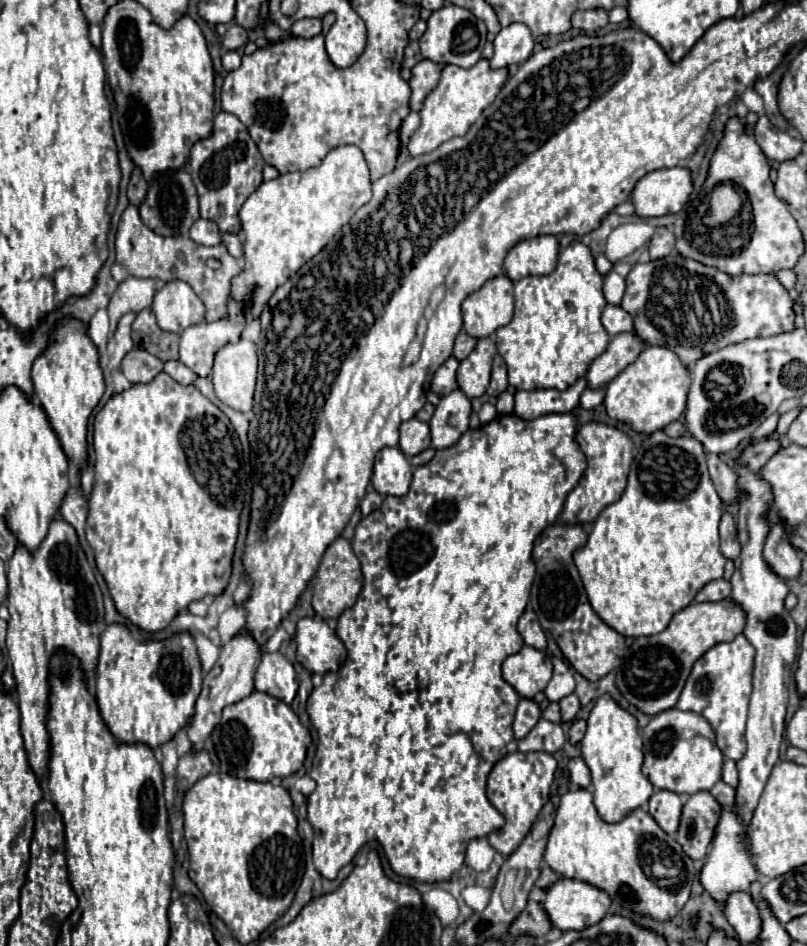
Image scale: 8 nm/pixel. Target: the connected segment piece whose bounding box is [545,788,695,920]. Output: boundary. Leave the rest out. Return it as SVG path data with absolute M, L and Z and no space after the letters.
M569 788L559 802L559 808L555 812L555 824L549 834L547 850L545 850L545 862L549 868L565 878L577 878L583 882L589 882L601 890L605 890L611 898L621 898L621 906L627 906L629 912L639 912L645 916L653 916L657 920L669 920L679 914L683 904L687 902L691 894L691 882L695 878L695 864L693 860L683 852L681 844L665 834L653 816L637 808L633 814L627 814L621 822L609 824L601 820L597 814L597 808L593 804L593 794L589 790L581 788Z

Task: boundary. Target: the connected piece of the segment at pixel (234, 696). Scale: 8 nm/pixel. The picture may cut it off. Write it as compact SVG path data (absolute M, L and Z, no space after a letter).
M237 634L227 644L221 646L215 666L203 678L203 688L195 702L195 714L185 726L187 738L191 742L191 752L203 750L203 744L207 736L213 732L213 726L217 726L217 722L221 720L221 710L225 706L231 706L233 702L239 702L241 698L253 692L253 672L255 672L255 662L259 656L261 656L261 648L247 634Z

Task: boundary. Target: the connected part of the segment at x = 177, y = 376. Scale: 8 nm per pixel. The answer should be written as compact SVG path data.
M169 360L163 364L163 372L167 372L173 380L181 382L181 384L193 384L195 380L195 374L179 360Z

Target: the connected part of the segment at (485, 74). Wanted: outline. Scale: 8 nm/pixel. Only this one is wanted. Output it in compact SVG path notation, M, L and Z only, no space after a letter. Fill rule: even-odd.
M481 58L473 68L465 70L459 66L445 66L441 70L441 80L437 88L425 98L419 130L411 136L411 142L407 144L411 156L421 156L433 152L437 146L441 146L445 140L451 140L455 136L465 136L467 130L473 126L473 122L481 116L481 112L495 100L501 86L505 84L509 76L509 68L493 70L489 66L487 58Z

